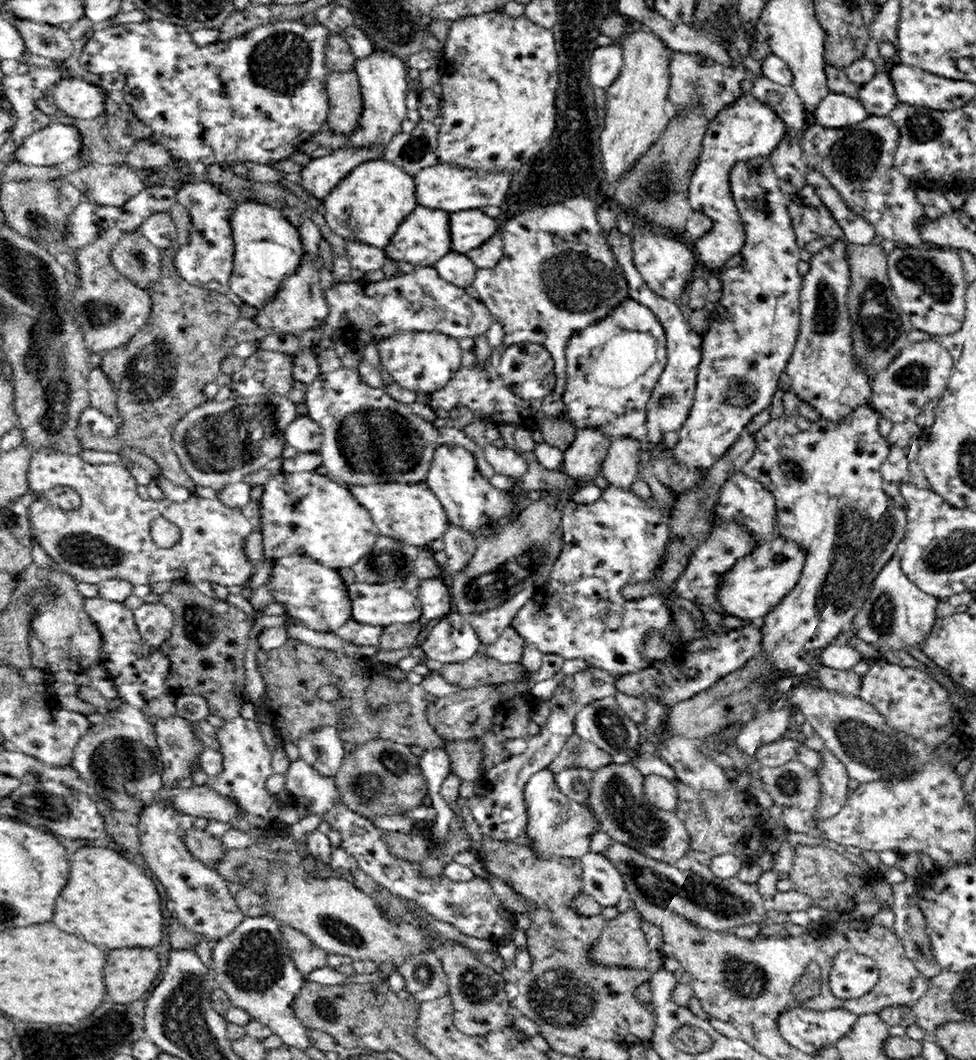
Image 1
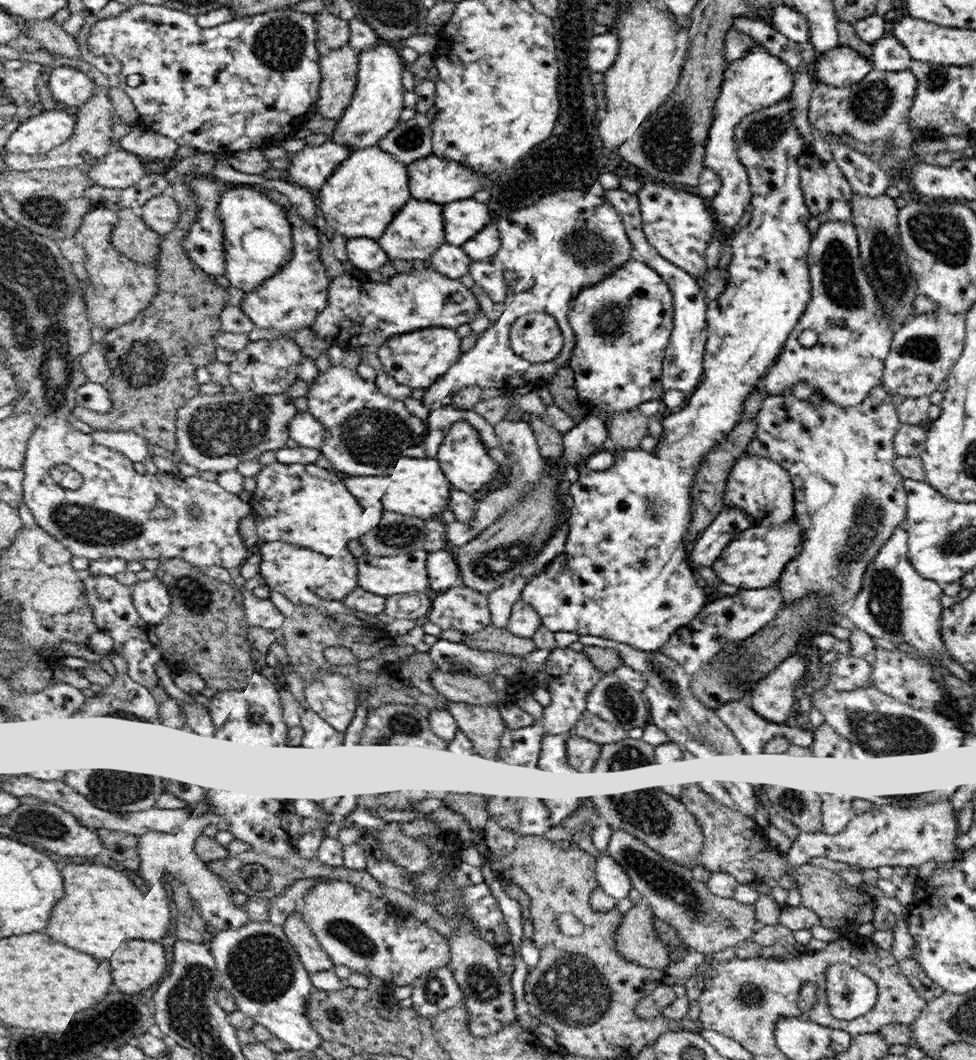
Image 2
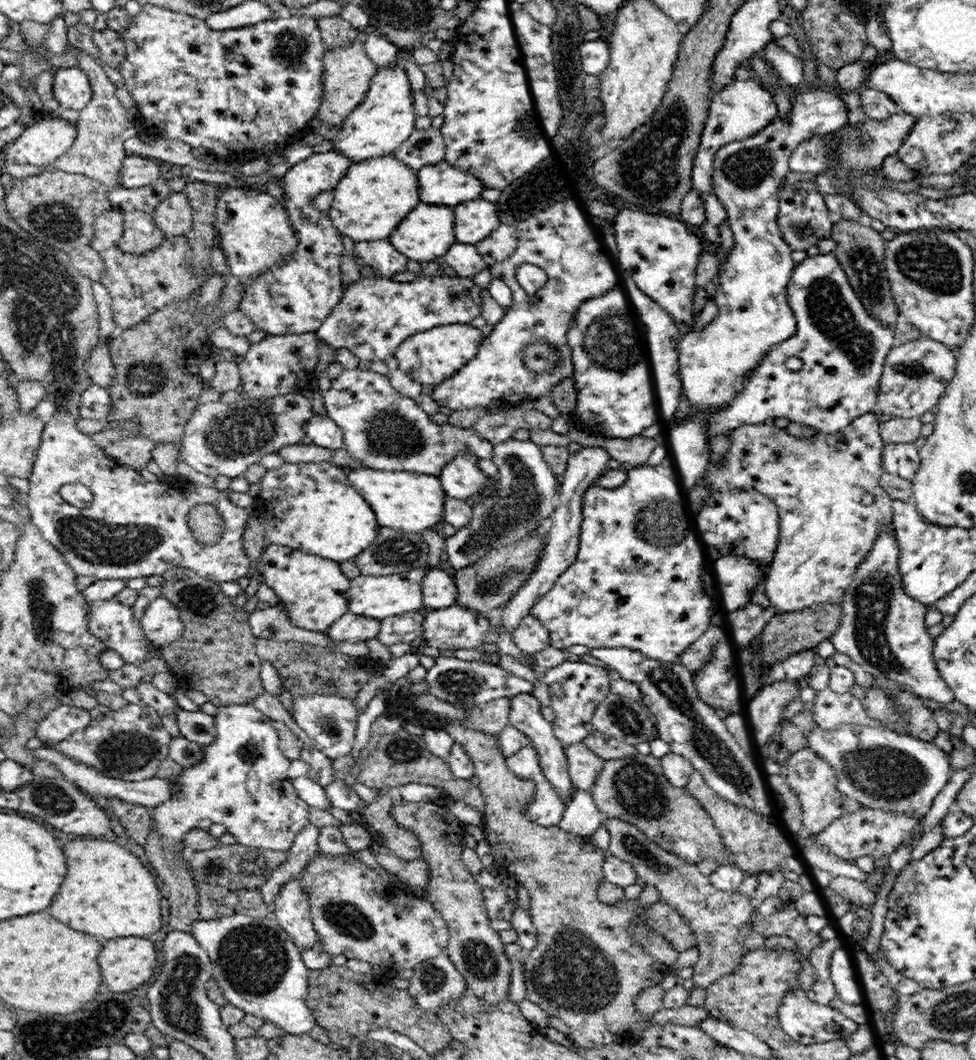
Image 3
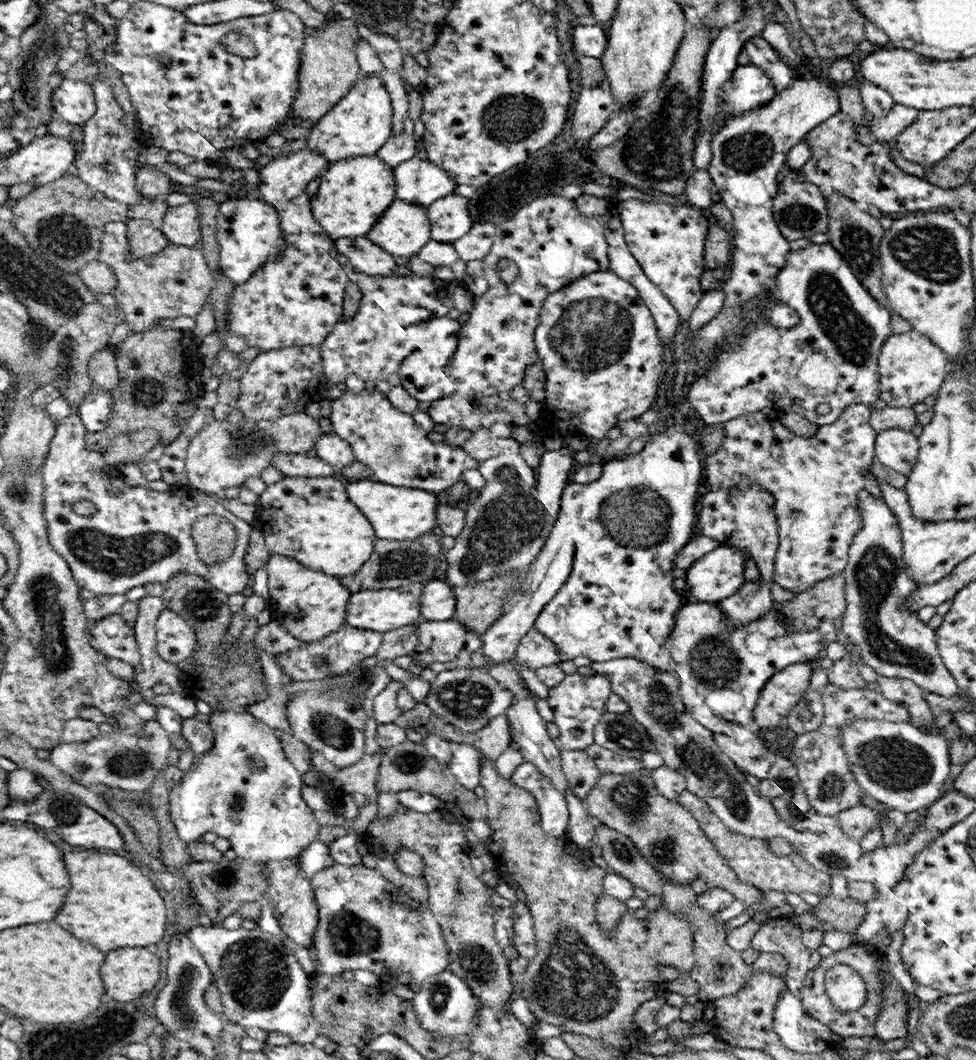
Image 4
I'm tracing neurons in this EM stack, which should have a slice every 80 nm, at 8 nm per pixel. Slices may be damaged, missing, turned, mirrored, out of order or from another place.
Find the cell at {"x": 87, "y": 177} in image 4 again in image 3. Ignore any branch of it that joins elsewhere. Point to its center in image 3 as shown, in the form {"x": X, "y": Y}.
{"x": 99, "y": 151}

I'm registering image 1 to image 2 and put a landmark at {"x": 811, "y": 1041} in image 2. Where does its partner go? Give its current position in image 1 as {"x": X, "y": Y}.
{"x": 810, "y": 1023}

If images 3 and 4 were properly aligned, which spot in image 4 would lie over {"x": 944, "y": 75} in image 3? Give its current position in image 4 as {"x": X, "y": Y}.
{"x": 941, "y": 63}

